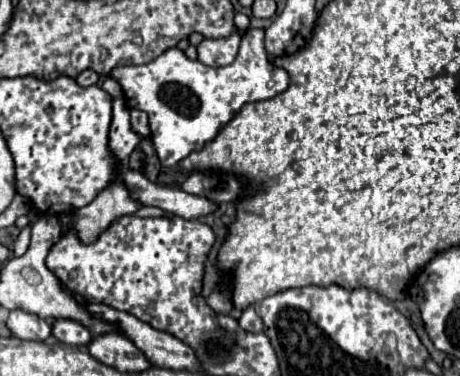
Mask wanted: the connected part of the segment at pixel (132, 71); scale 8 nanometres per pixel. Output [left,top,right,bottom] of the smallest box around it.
[111,28,291,168]

